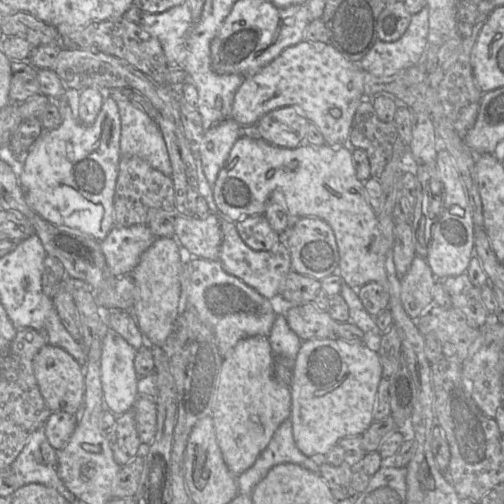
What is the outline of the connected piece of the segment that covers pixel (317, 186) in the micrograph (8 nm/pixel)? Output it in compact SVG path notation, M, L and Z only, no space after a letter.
M241 136L233 145L212 186L220 214L235 223L245 217L263 215L269 196L276 189L284 194L291 219L314 216L324 220L332 228L339 251L339 275L344 283L354 289L360 289L369 282L389 285L386 241L381 235L376 214L368 202L364 182L356 177L349 144L328 146L325 143L322 146L312 146L304 143L297 148L281 148L263 139Z

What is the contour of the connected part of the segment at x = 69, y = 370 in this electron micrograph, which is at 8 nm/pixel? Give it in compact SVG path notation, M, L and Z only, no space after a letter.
M42 347L33 360L33 369L40 393L52 412L78 415L84 403L85 375L80 365L69 353L59 347Z

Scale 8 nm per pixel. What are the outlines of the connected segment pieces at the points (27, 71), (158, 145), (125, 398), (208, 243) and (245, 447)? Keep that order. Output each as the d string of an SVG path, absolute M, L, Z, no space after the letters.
M11 60L11 82L9 98L11 102L22 103L41 93L37 71L29 61Z
M110 89L106 93L116 101L119 109L121 156L140 157L156 170L172 177L169 153L157 123L135 106L121 89Z
M108 330L102 341L101 376L105 408L119 417L133 410L139 394L134 368L137 350L118 333Z
M210 212L204 219L177 215L174 228L174 237L185 255L206 260L219 259L222 242L219 215Z
M252 336L240 340L223 358L211 412L217 443L229 471L238 477L248 470L290 415L290 387L275 377L274 354L268 338Z

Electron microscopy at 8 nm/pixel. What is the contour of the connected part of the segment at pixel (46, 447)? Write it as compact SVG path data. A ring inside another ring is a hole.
M45 425L33 432L12 463L15 491L27 484L38 483L54 488L69 503L76 497L65 487L57 472L58 452L49 444Z

